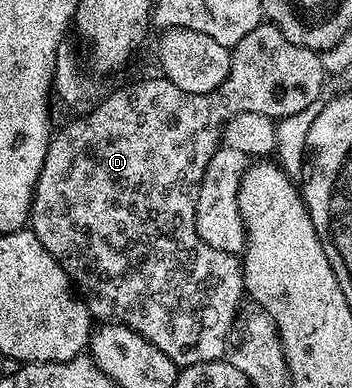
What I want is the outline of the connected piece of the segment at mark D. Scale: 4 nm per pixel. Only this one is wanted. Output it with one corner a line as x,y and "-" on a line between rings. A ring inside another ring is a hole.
263,24
252,28
244,40
237,42
230,50
230,71
220,84
218,90
210,94
185,94
176,84
169,82
165,76
146,78
143,82
134,82
123,90
116,90
108,95
91,114
70,122
62,131
55,133
50,140
50,147
44,156
44,164
40,168
40,176
36,180
34,199
30,205
29,229
34,231
34,237
48,248
48,252
59,266
64,268
67,279
84,295
85,309
89,310
95,319
103,323
116,322
123,326
130,326
144,340
156,344
164,356
171,358
178,367
192,364
208,364
217,358
225,359
228,354
228,343
231,341
230,329
235,329
236,319
239,317
238,305
244,302
246,285
242,279
242,264
235,255
220,252
220,248
212,248
212,244
204,244
196,232
196,200
198,189
204,176
204,168
208,168
208,160
218,151
222,142
222,128
226,125
230,115
240,112
260,112
264,116
281,120
292,116
296,112
311,109
314,101
322,94
322,85
328,81
326,66
322,62
322,54
317,50
309,50
300,44
292,44
278,26

